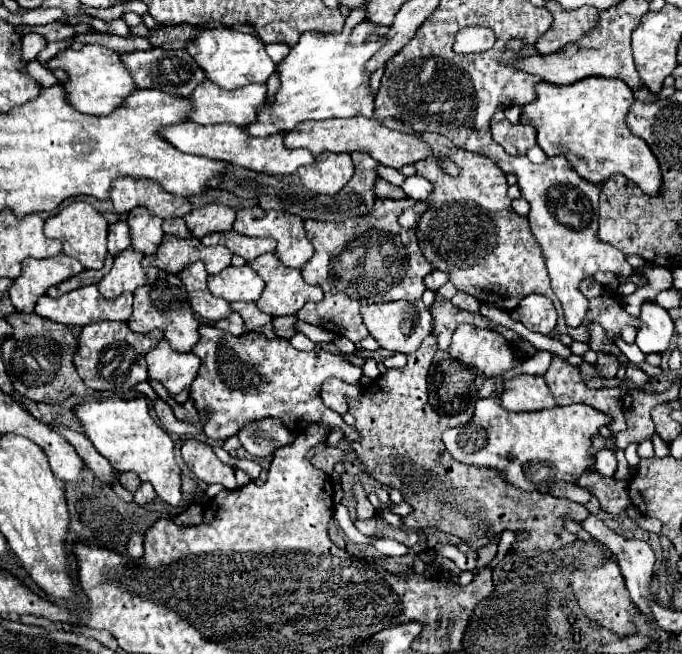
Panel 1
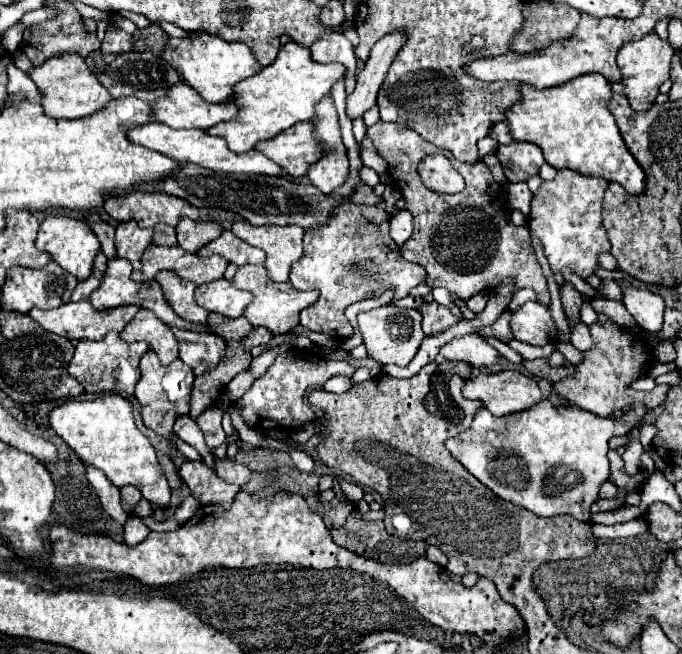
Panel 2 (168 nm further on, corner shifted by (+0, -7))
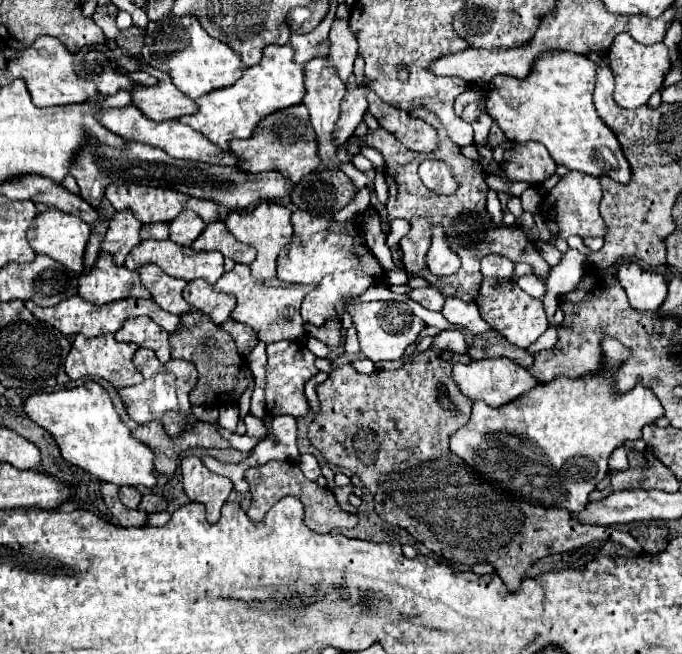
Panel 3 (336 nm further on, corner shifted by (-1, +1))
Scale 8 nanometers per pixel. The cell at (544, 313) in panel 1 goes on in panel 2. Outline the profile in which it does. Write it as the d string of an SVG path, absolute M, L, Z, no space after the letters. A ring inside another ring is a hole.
M526 302L520 310L516 310L510 326L516 340L534 346L544 346L546 342L556 340L556 332L558 332L548 308L536 302Z

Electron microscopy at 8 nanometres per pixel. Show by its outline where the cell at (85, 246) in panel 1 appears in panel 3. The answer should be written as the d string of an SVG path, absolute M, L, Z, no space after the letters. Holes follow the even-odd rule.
M53 208L39 212L27 230L27 240L29 240L29 246L37 254L51 256L53 260L57 260L65 268L73 270L75 274L83 272L83 252L85 252L85 244L89 240L89 224L81 222L79 218L69 216L61 210L53 210Z

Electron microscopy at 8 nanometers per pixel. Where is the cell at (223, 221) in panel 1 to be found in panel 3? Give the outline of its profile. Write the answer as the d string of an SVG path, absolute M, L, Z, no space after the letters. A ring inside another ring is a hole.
M185 210L173 222L169 222L169 240L173 240L179 246L191 246L191 242L203 232L205 222L193 212Z

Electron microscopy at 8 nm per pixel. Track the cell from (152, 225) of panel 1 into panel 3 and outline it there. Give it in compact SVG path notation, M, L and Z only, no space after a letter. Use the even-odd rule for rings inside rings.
M129 210L115 212L109 220L109 230L101 242L101 250L111 254L117 266L123 266L131 248L135 248L141 242L141 238L139 238L141 226L143 224L137 222L133 212L129 212Z

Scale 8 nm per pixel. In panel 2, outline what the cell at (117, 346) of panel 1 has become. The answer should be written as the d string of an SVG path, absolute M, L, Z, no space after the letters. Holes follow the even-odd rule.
M108 332L108 336L104 336L102 340L94 342L94 340L80 340L74 352L72 362L68 364L68 372L70 376L74 376L86 392L92 394L100 394L100 392L110 392L110 394L134 394L134 386L140 380L140 370L138 370L138 362L144 356L144 352L148 352L150 346L144 342L134 342L128 344L124 342L118 332Z

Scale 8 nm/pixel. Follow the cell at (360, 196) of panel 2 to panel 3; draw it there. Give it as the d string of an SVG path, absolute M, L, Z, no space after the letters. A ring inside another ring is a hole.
M321 168L305 176L293 192L291 202L319 218L333 216L355 198L353 182L339 168Z

